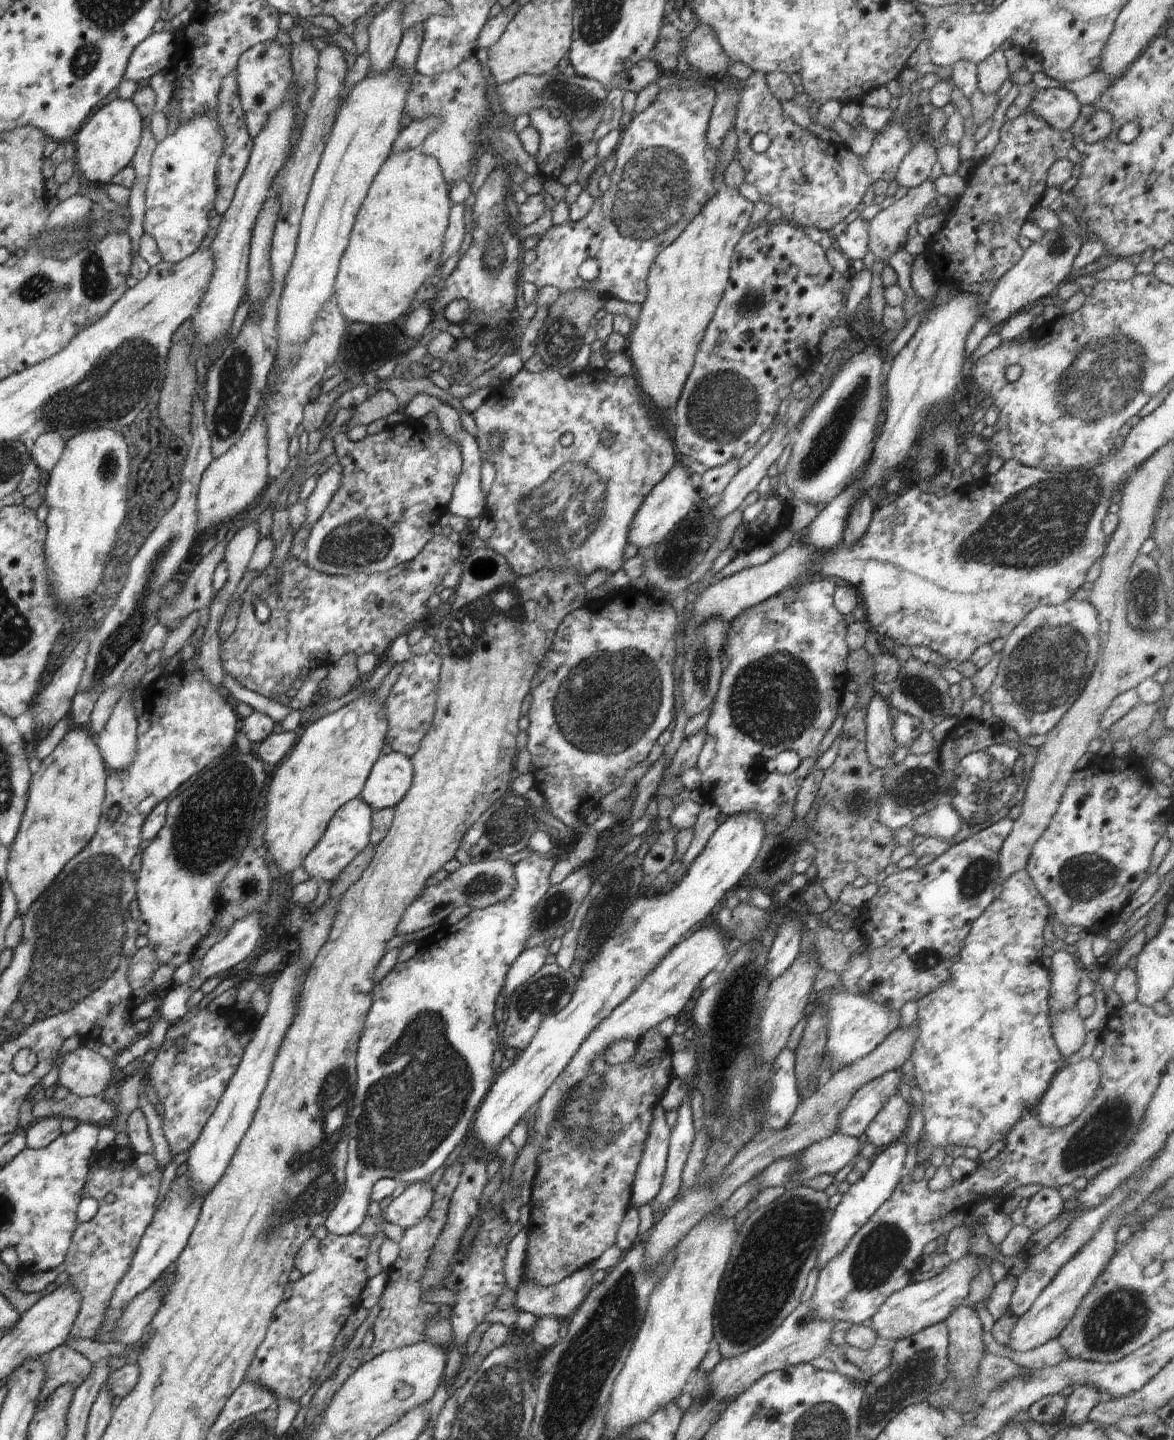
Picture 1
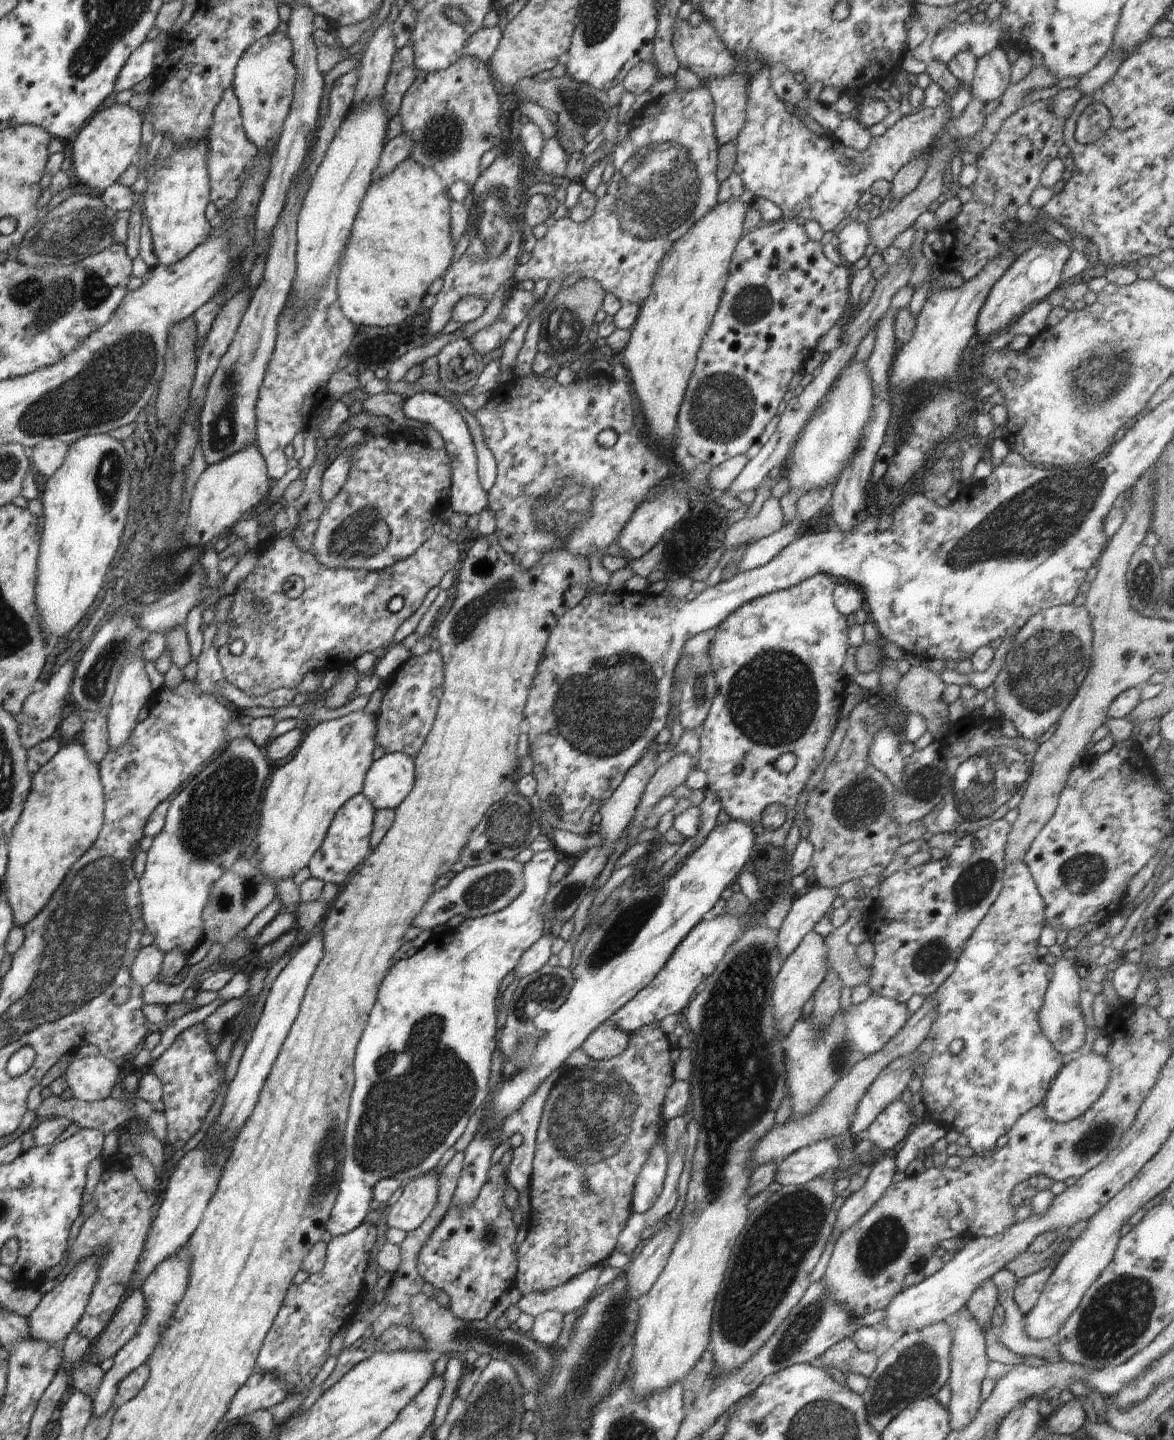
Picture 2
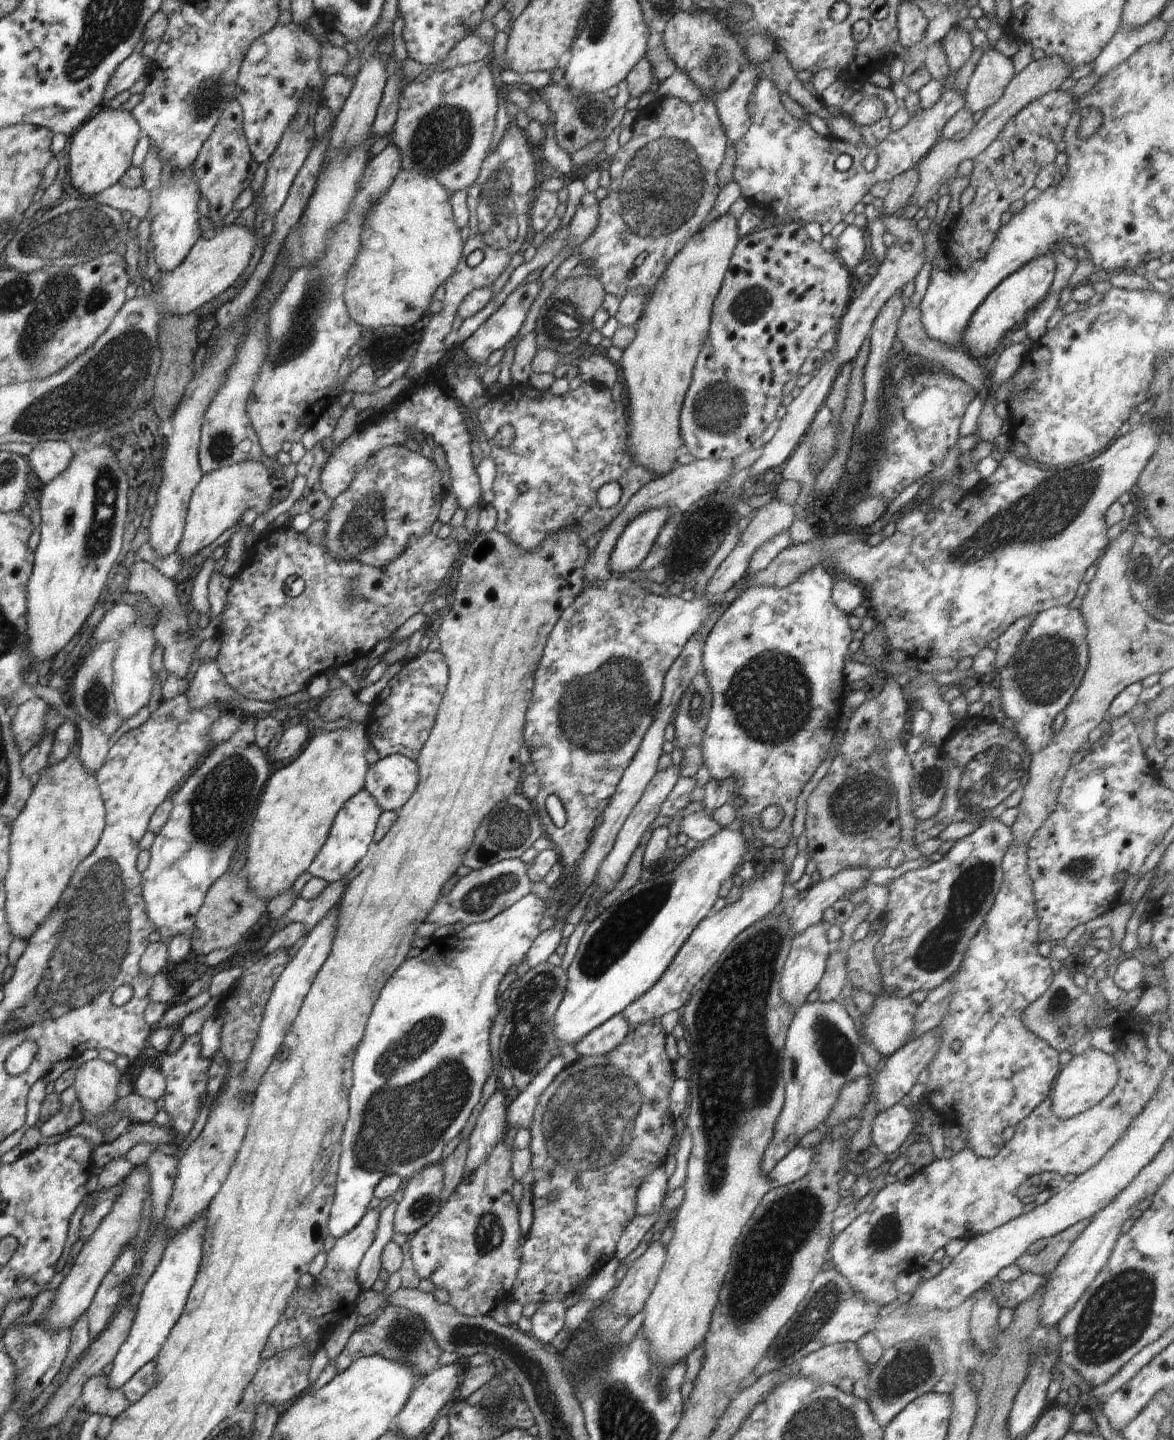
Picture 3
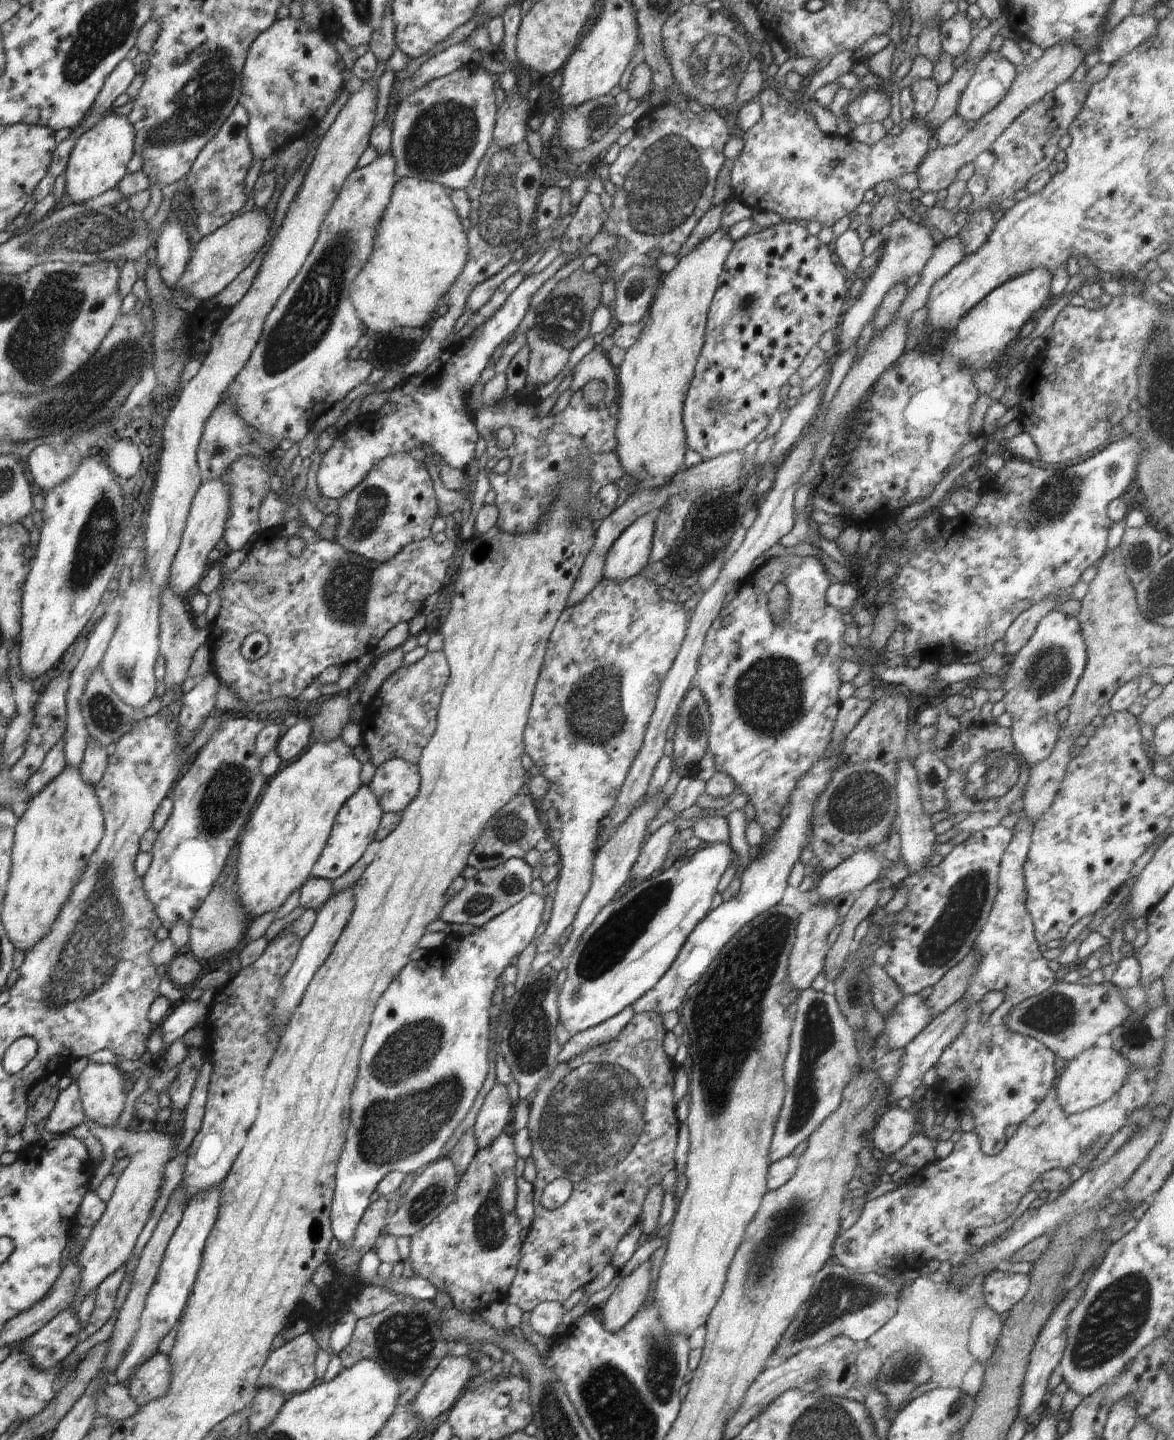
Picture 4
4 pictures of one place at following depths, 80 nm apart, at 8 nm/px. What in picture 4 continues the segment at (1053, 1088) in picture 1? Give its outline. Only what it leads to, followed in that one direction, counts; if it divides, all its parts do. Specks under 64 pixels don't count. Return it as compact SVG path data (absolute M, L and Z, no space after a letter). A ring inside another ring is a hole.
M1090 1047L1067 1062L1056 1079L1057 1097L1061 1109L1076 1114L1101 1105L1124 1084L1129 1073L1129 1063L1114 1048Z

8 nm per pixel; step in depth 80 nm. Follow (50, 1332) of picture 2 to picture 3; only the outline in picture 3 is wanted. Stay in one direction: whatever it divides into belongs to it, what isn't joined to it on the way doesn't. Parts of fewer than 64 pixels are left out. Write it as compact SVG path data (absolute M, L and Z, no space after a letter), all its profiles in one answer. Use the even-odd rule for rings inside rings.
M148 1159L132 1167L130 1173L123 1180L124 1184L119 1188L112 1208L83 1245L75 1258L72 1269L66 1275L66 1280L56 1289L55 1301L40 1325L48 1325L56 1330L60 1327L71 1328L75 1320L89 1308L100 1283L114 1266L114 1262L123 1249L126 1249L127 1245L136 1237L138 1228L140 1228L140 1210L142 1210L144 1200L149 1197L150 1177Z

